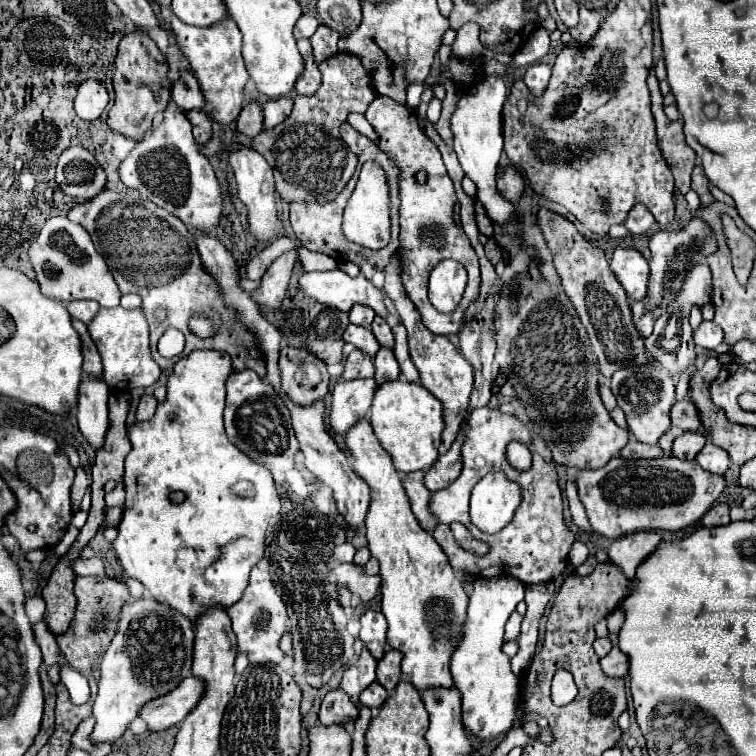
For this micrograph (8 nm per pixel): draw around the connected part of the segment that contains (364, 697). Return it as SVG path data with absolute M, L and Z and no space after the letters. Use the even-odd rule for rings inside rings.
M373 681L373 683L361 693L359 703L365 705L365 707L369 707L369 709L373 709L373 707L381 707L385 699L387 699L387 691L385 691L377 681Z

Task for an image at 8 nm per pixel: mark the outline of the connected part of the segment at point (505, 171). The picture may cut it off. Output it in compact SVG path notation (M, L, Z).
M513 165L501 167L497 171L497 189L511 203L517 203L525 191L525 179Z

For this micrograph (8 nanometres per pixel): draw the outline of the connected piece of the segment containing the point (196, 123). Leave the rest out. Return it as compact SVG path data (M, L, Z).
M193 109L193 111L183 111L185 117L191 121L193 125L193 137L197 143L207 143L209 137L211 137L211 127L213 127L213 121L209 119L209 115L201 109Z

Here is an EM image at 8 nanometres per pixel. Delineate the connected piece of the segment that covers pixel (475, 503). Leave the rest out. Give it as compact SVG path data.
M501 473L483 477L471 493L471 521L485 533L495 533L509 523L521 501L519 485Z

